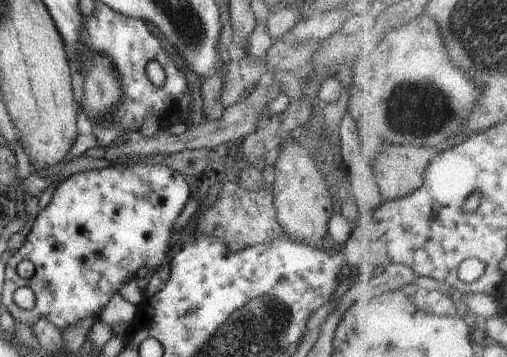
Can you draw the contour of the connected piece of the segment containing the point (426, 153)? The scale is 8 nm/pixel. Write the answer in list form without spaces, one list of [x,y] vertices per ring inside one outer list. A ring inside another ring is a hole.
[[[385,144],[373,170],[384,201],[405,198],[425,184],[425,173],[440,154],[436,148]]]

